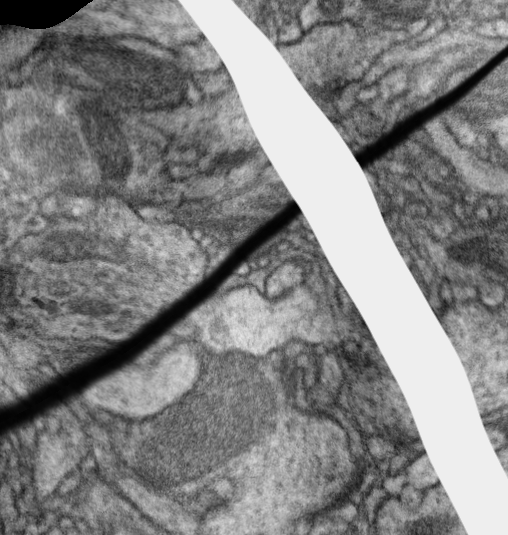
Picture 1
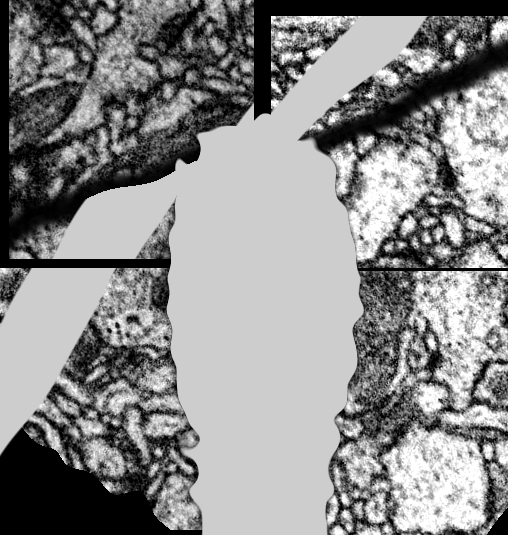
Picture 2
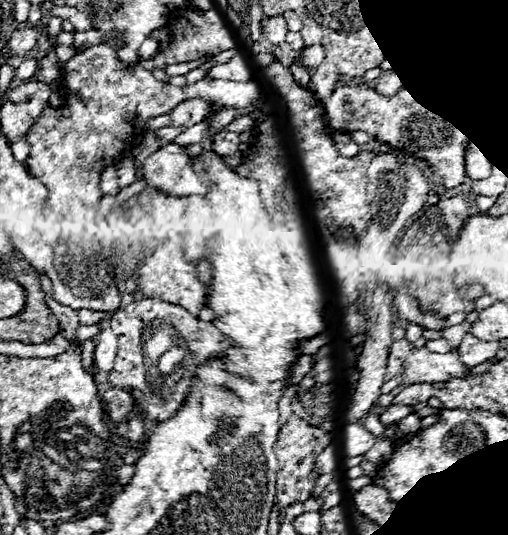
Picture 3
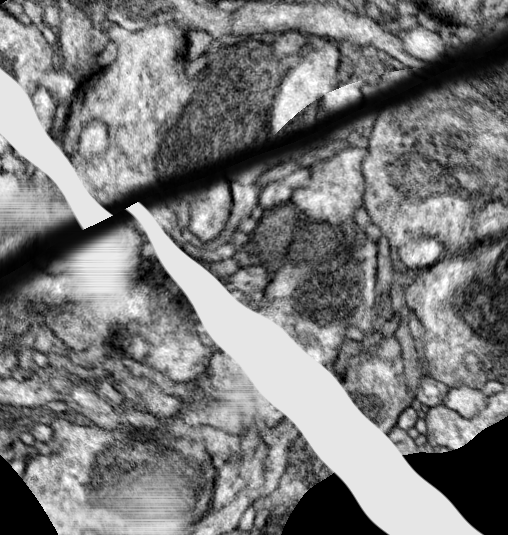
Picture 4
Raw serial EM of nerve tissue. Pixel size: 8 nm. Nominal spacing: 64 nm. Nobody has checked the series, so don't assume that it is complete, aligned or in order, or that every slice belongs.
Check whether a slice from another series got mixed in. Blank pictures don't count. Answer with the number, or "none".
none

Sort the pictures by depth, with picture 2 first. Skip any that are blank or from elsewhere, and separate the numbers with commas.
2, 1, 4, 3

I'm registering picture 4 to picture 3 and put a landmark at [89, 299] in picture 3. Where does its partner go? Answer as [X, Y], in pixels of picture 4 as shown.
[364, 280]

